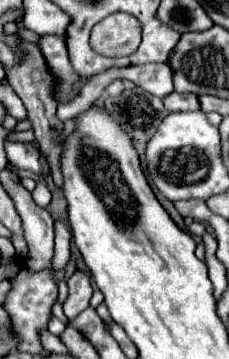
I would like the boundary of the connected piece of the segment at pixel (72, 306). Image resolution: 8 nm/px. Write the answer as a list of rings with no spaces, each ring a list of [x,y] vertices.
[[[75,272],[69,278],[69,298],[63,304],[63,312],[69,320],[75,320],[79,312],[83,312],[89,306],[93,288],[91,288],[91,278],[83,272]]]

